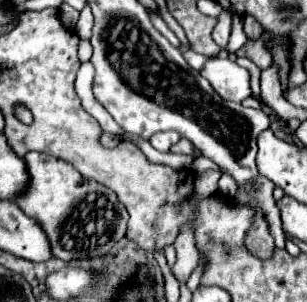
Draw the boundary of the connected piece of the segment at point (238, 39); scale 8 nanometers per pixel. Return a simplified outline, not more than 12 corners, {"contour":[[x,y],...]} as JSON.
{"contour":[[242,16],[232,18],[232,34],[222,48],[234,54],[248,38],[242,30]]}

